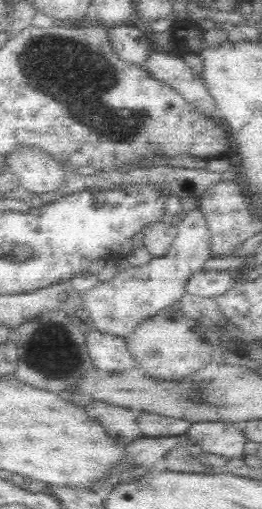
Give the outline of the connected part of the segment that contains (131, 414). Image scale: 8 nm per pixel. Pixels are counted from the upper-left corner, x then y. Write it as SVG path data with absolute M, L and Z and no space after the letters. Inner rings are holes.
M92 402L90 406L86 406L86 412L96 422L100 422L100 424L106 422L106 430L110 430L112 436L122 434L122 438L134 438L134 440L138 436L142 436L140 428L134 426L134 422L137 422L137 416L140 414L138 411L104 402Z

